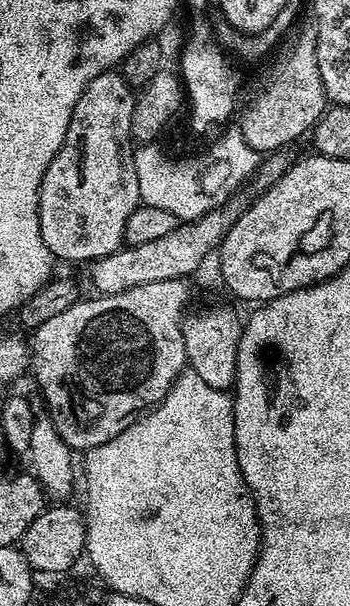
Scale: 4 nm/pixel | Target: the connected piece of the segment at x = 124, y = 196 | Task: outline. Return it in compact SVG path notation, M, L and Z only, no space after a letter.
M111 71L96 75L96 79L92 79L84 87L80 99L76 99L64 143L52 159L48 171L44 171L44 179L38 192L40 235L51 258L90 263L123 248L128 215L132 215L132 211L140 204L140 187L137 186L136 177L139 166L134 164L136 149L130 134L135 94L121 72Z

